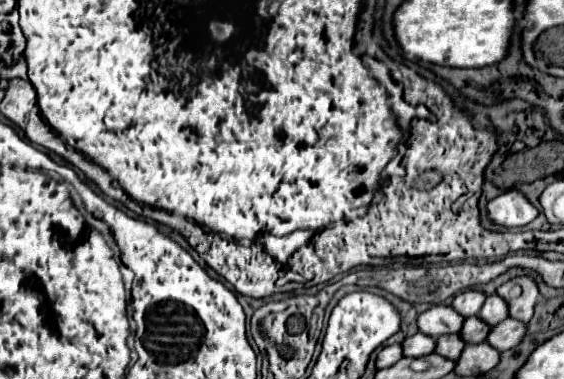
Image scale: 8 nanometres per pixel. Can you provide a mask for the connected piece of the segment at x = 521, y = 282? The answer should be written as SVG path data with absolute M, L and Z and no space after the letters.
M515 277L497 289L497 295L507 303L509 317L527 323L533 317L535 299L539 297L537 285L531 277Z

